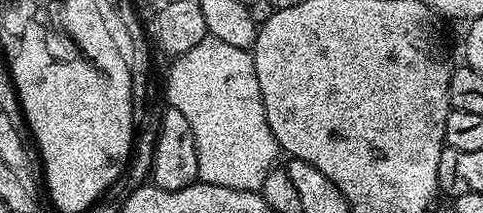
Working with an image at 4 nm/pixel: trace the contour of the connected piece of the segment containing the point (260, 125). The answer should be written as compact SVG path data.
M207 37L200 41L200 45L188 49L188 53L177 56L171 63L174 64L166 75L165 102L180 109L188 125L192 125L192 137L196 137L199 180L212 185L224 185L224 189L261 192L264 177L275 170L277 163L274 162L280 156L280 148L264 113L253 54L244 49L236 49L236 45L227 45L225 41Z

